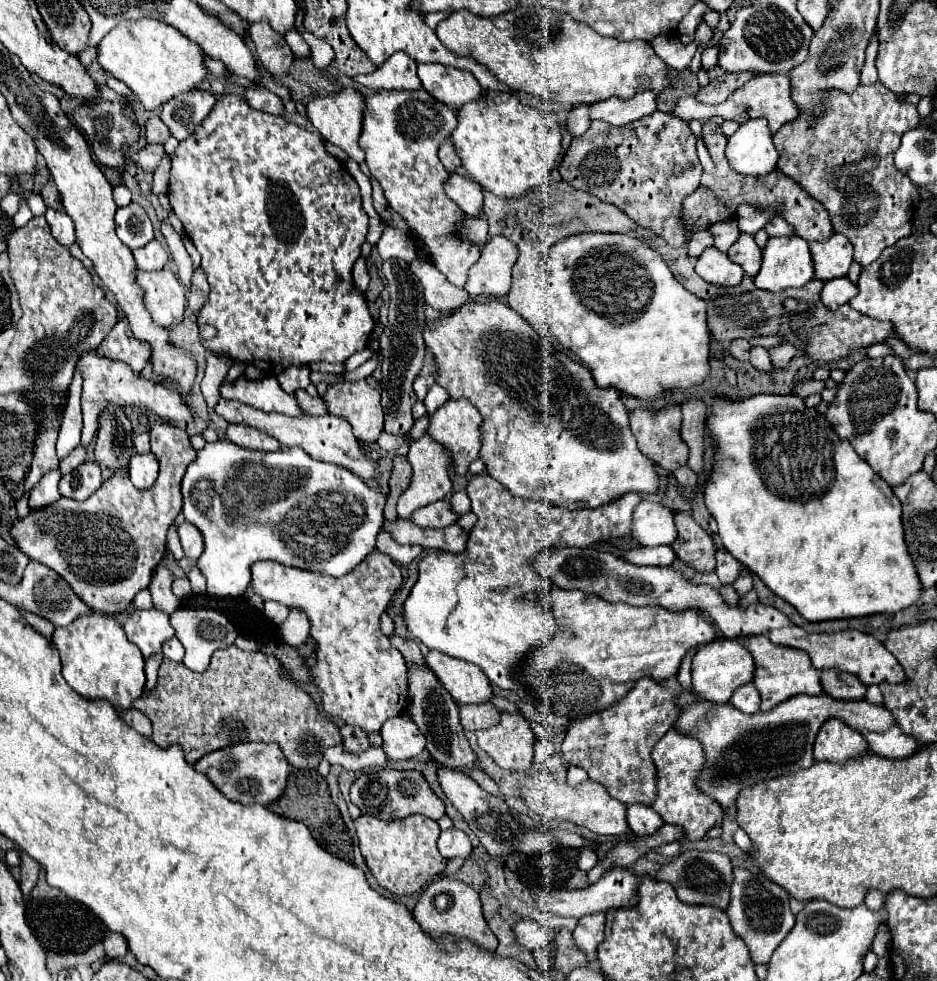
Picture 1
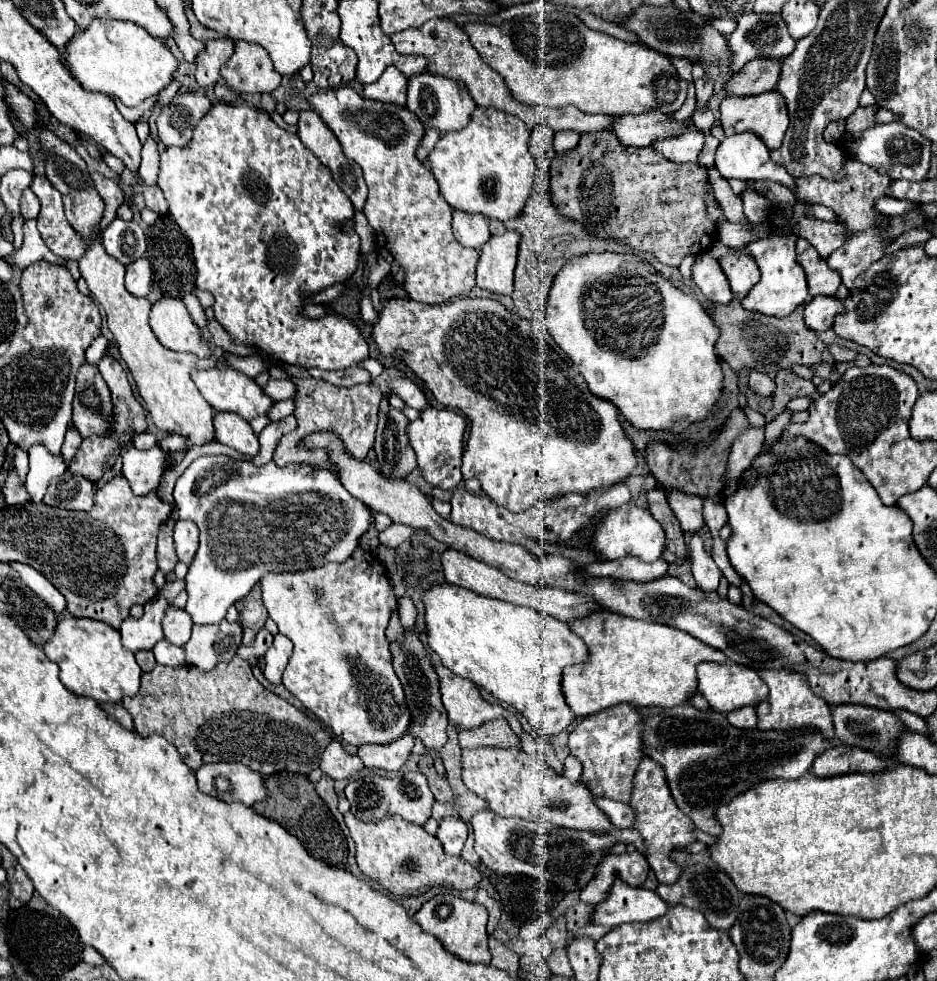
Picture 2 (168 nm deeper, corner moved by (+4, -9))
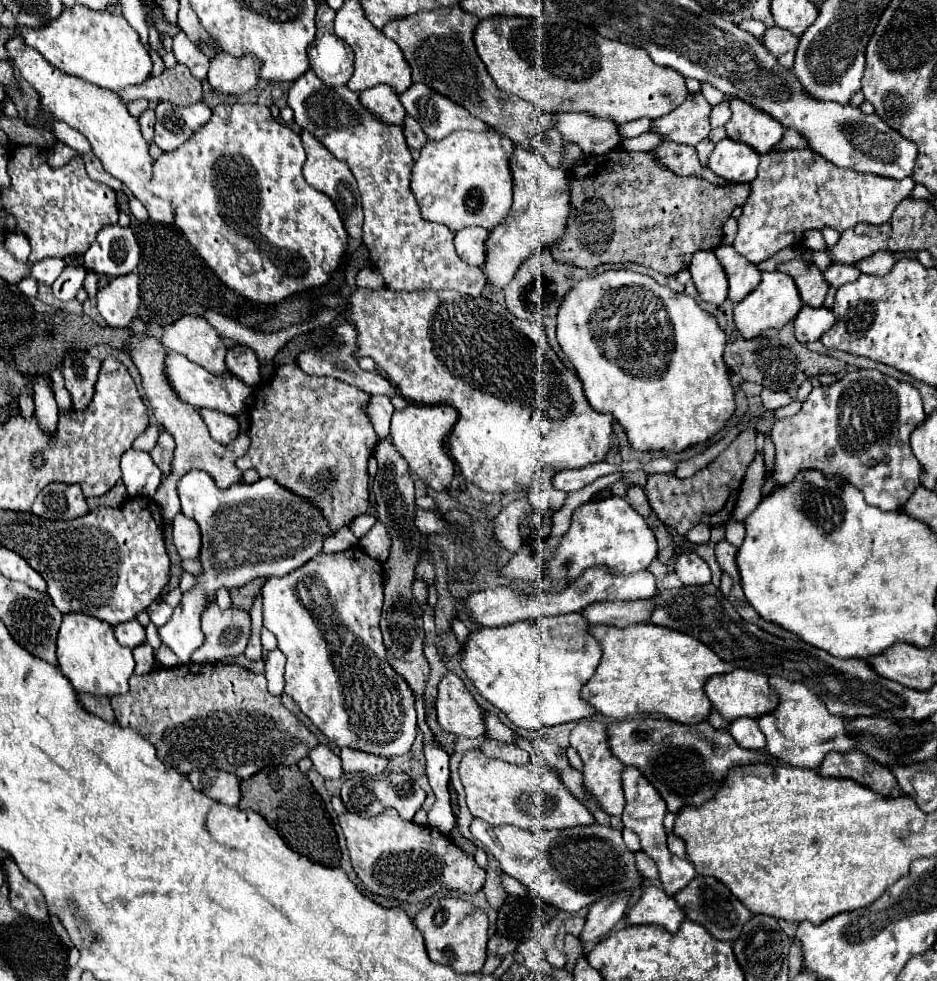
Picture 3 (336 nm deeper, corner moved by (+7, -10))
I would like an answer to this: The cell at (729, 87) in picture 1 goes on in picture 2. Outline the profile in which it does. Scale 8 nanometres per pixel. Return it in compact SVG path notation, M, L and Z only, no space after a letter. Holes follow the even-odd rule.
M764 57L748 61L738 73L730 75L724 89L726 95L758 95L772 91L780 75L780 63Z

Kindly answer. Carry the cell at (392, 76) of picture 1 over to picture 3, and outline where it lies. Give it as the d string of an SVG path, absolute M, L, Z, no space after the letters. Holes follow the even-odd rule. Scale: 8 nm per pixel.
M387 84L367 88L365 92L359 94L359 100L365 106L365 110L371 112L383 124L403 126L405 110L403 110L403 106L399 102L399 96Z

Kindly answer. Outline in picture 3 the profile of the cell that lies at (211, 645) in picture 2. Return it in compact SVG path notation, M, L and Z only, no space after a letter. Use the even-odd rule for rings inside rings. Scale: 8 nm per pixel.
M211 604L203 618L201 628L205 632L205 644L191 654L193 662L219 662L229 656L243 654L249 636L251 636L251 618L249 612L229 606L227 610L221 610L215 604Z

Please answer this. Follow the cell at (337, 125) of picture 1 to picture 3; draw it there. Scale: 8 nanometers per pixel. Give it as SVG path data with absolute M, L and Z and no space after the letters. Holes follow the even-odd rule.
M305 130L301 132L301 142L303 142L303 148L305 148L305 152L307 152L307 162L305 162L305 166L303 166L303 176L305 176L307 184L311 184L313 188L317 188L319 192L327 194L327 196L333 200L333 204L335 204L335 208L337 208L337 212L339 212L339 216L341 216L341 220L343 220L343 226L345 226L349 238L355 238L355 240L361 238L363 210L361 210L361 198L359 198L357 182L355 182L349 166L347 166L345 162L337 160L319 140L315 140L315 138L313 138L309 132L305 132Z

